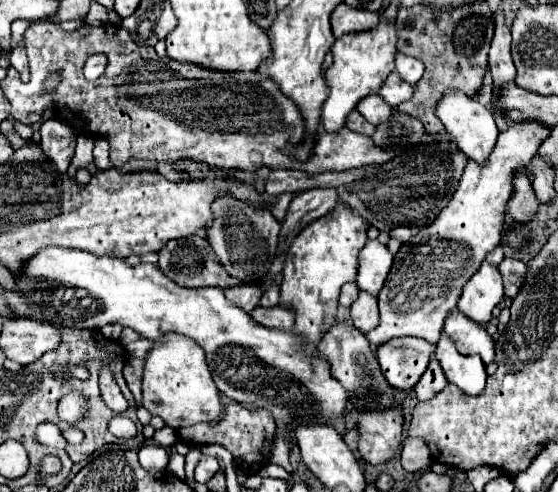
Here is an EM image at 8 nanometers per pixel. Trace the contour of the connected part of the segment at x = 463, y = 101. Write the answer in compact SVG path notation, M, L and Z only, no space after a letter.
M449 90L449 94L441 96L441 102L437 102L437 118L443 122L445 130L455 138L455 144L461 152L465 152L467 158L475 160L477 164L485 164L487 156L491 154L499 130L493 118L493 112L479 104L477 98L469 98L467 94L461 94L461 90Z

